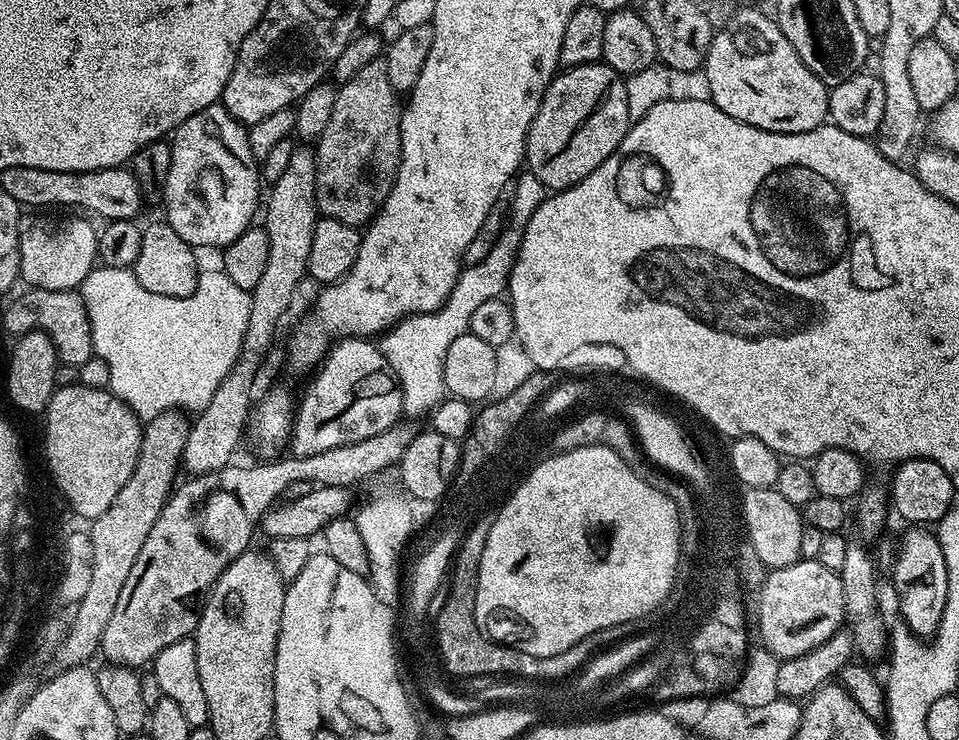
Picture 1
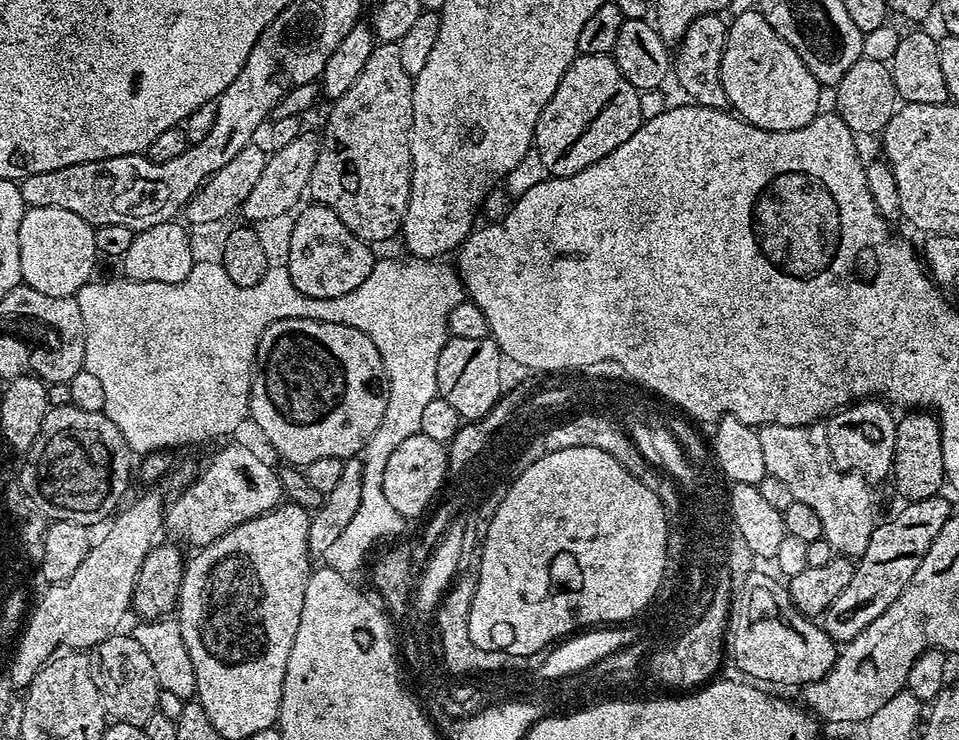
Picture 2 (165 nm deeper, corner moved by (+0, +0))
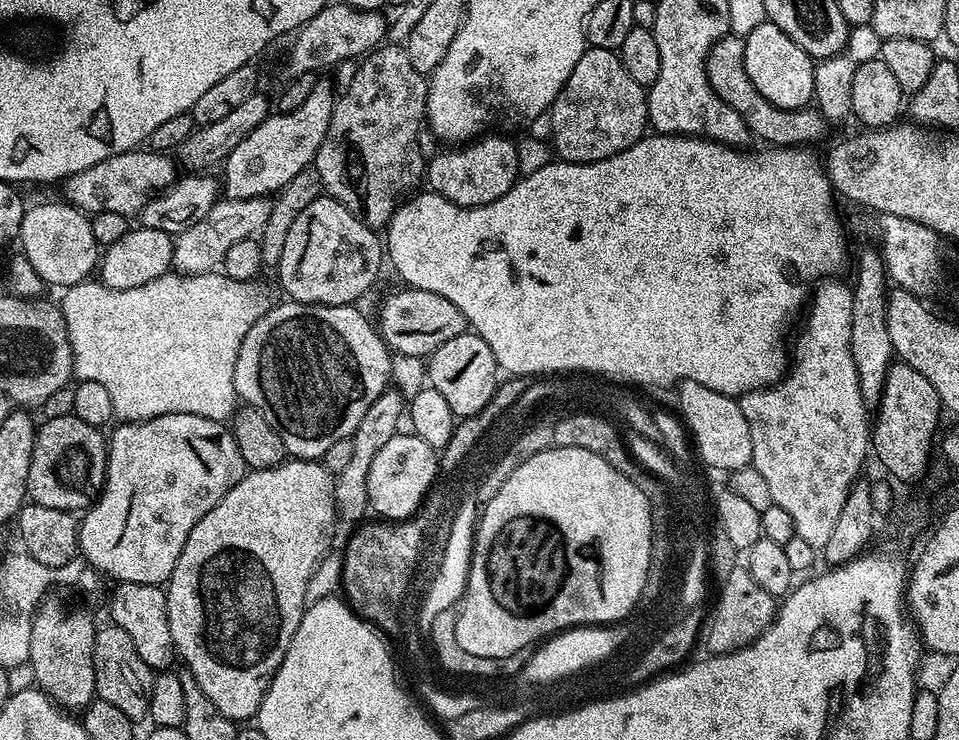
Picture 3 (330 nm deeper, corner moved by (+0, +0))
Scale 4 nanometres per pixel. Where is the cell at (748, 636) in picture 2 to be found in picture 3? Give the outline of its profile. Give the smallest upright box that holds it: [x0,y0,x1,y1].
[702,566,778,656]

